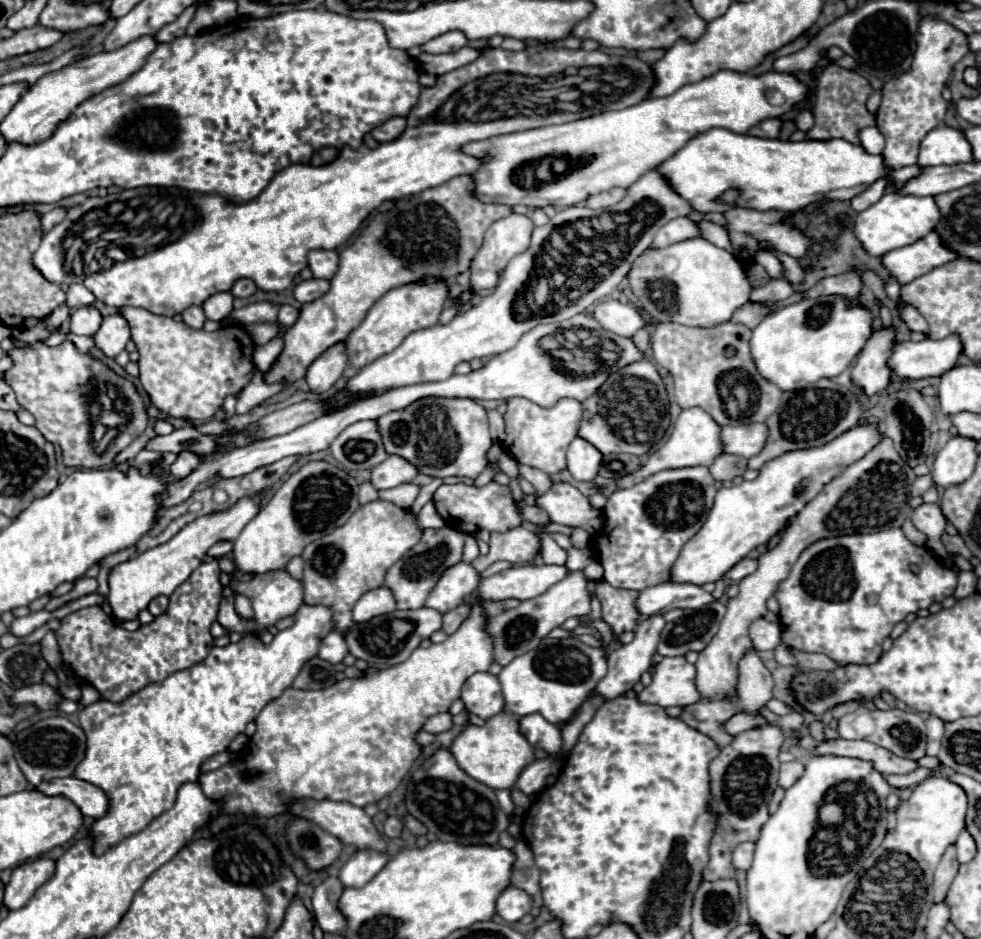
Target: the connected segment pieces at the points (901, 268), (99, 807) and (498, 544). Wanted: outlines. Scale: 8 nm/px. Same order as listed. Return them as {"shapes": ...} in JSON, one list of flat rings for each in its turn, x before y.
{"shapes":[[[932,230,928,236,916,240,914,244,884,254,882,262,890,270,890,274,898,278,900,284,908,284,916,276,928,274,932,268,956,260,956,256,958,254,942,242,940,234]],[[74,776,44,782,38,788,48,796,56,796,56,794,68,796,82,810,84,816,102,818,110,810,110,798,106,796,106,792,102,788,98,788,86,780,74,778]],[[518,526,518,528,512,528,504,534,494,532,490,538,488,556,478,556,472,562,472,566,478,572,484,572,496,560,506,560,510,564,526,564,526,562,534,562,538,552,540,552,538,536,524,530,522,526]]]}

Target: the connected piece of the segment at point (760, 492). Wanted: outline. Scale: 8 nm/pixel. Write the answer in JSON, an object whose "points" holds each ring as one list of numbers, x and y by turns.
{"points":[[860,422,856,428,850,428,828,444,790,450,772,458,760,468,758,478,750,482,744,480,742,484,734,484,730,488,722,486,716,492,714,506,706,524,694,538,684,544,676,564,672,566,672,580,690,582,696,586,720,580,756,546,770,542,772,536,782,532,786,522,794,518,812,498,816,498,828,482,832,482,852,462,870,452,880,440,882,434,878,432,878,422]]}

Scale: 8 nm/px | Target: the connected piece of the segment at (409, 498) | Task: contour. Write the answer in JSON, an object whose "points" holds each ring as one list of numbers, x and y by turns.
{"points":[[410,482,410,484,400,484,400,486,390,488,390,490,380,490,378,496,380,496,382,500,390,500,390,502,402,506,402,508,410,508,412,502,414,502,416,496,418,496,418,486,412,484,412,482]]}

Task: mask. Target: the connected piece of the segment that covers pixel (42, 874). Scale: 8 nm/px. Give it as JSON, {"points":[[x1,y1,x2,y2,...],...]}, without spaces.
{"points":[[36,858,36,860,16,866,12,870,12,878,6,886,4,906,10,910,16,910,16,908,22,908,24,904,28,904,28,900,32,898,36,888,40,888,40,884,44,884,52,878,54,868,56,868,56,862,50,858]]}

